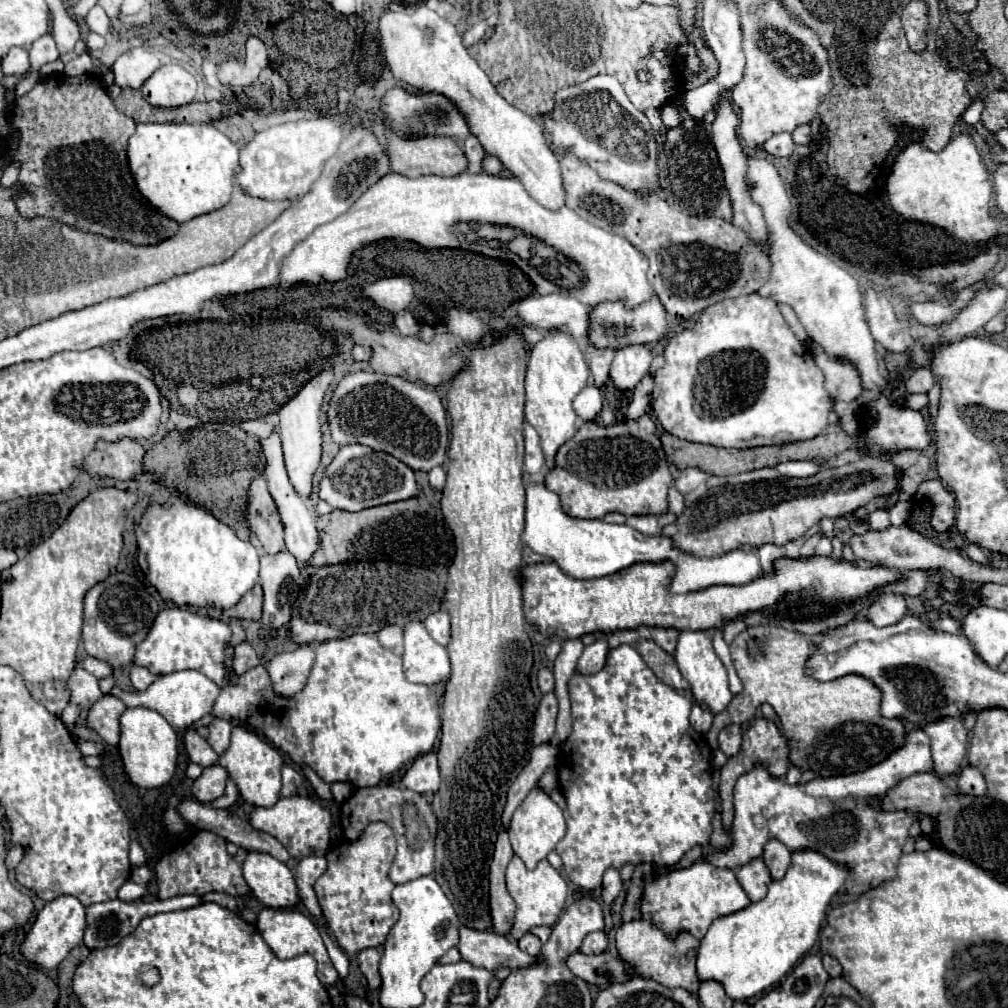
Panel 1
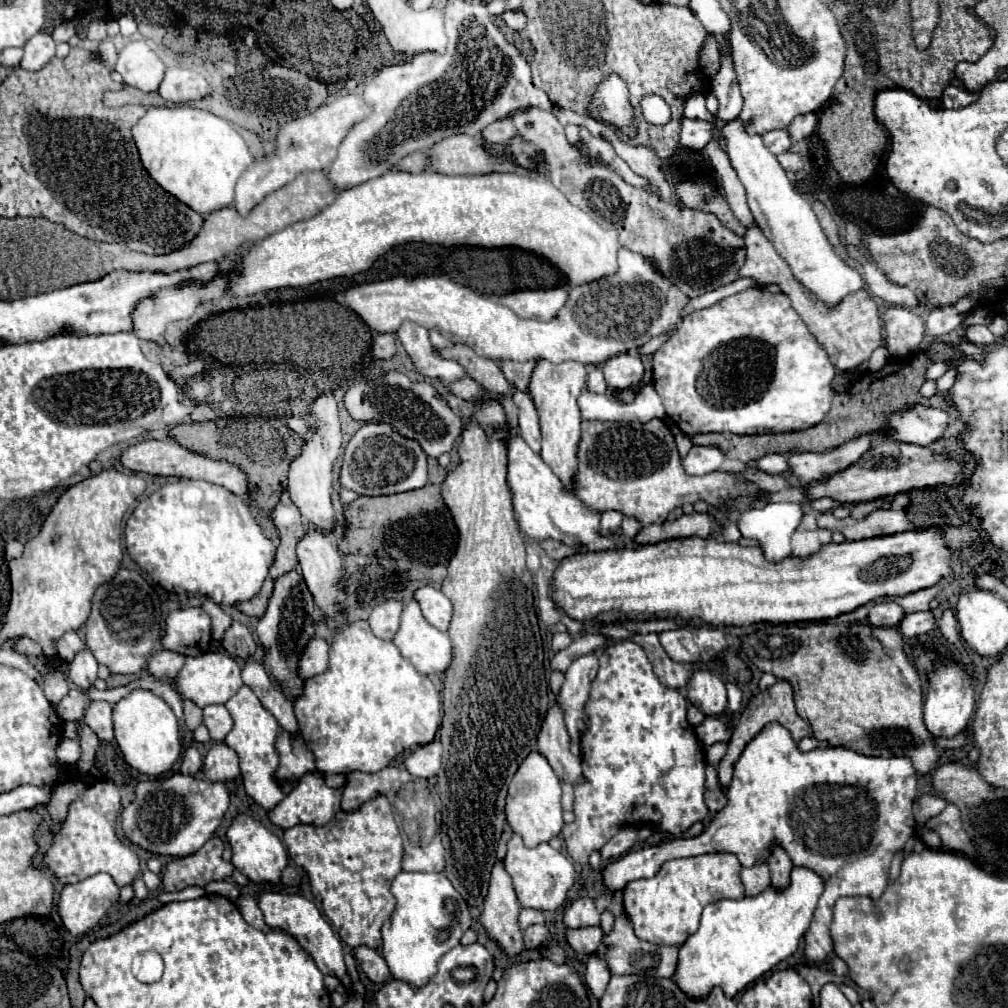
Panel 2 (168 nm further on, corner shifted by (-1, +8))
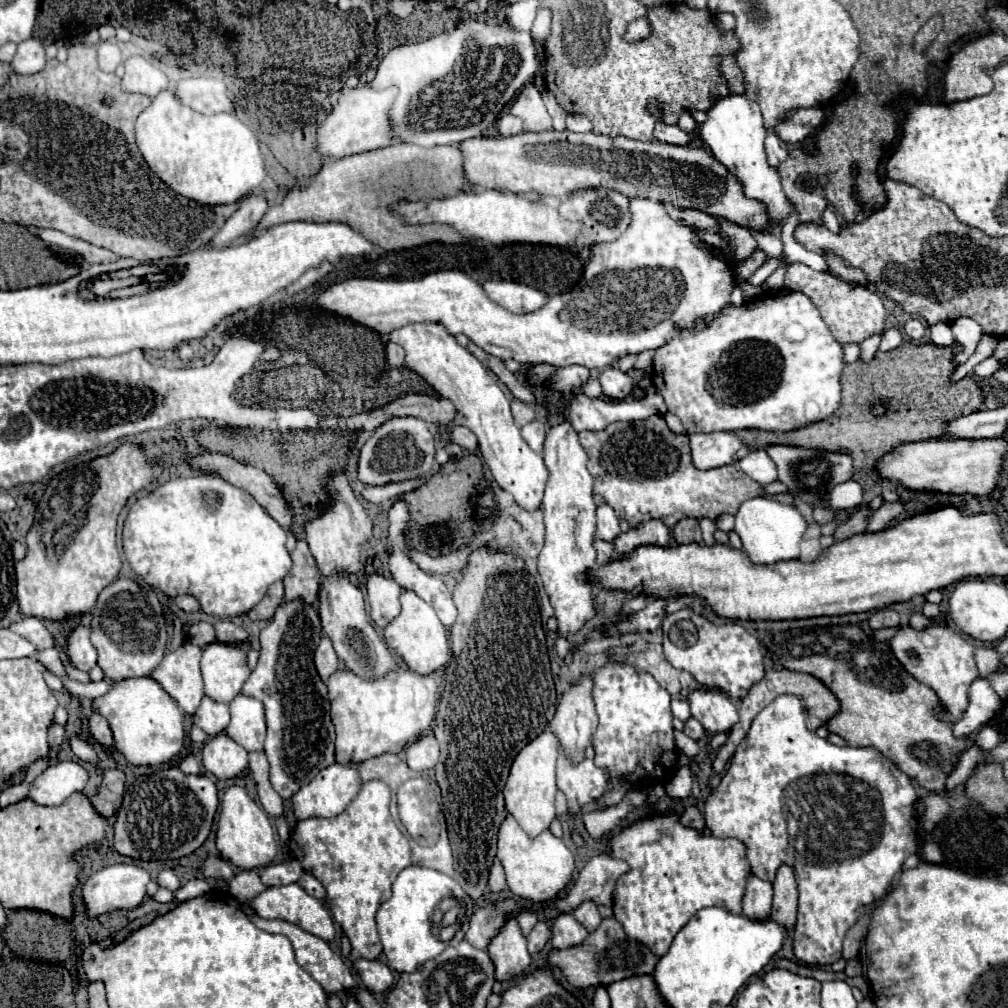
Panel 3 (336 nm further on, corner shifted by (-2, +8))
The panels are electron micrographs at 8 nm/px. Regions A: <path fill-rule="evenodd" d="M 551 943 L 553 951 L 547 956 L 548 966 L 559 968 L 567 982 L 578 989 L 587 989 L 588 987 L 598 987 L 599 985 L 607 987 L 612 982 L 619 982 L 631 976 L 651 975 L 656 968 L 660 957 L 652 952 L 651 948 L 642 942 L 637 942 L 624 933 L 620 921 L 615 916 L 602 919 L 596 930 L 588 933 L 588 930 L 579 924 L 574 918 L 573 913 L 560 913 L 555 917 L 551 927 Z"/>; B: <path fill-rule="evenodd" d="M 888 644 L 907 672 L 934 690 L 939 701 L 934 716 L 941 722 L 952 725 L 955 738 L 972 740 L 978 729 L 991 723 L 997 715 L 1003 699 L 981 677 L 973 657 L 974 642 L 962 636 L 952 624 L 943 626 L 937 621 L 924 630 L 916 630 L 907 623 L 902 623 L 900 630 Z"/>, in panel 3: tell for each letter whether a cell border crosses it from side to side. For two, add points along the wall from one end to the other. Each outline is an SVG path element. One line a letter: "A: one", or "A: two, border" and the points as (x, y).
A: two, border (589, 933), (577, 945), (563, 949), (553, 949)
B: two, border (981, 678), (977, 678), (968, 688), (968, 702), (963, 715), (952, 725)

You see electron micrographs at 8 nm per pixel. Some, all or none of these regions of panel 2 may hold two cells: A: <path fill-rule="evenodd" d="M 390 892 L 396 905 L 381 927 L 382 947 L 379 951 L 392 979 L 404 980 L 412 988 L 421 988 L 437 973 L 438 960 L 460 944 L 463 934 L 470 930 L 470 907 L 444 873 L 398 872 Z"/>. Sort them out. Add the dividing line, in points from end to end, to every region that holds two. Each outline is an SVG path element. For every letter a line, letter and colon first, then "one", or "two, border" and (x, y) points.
A: one

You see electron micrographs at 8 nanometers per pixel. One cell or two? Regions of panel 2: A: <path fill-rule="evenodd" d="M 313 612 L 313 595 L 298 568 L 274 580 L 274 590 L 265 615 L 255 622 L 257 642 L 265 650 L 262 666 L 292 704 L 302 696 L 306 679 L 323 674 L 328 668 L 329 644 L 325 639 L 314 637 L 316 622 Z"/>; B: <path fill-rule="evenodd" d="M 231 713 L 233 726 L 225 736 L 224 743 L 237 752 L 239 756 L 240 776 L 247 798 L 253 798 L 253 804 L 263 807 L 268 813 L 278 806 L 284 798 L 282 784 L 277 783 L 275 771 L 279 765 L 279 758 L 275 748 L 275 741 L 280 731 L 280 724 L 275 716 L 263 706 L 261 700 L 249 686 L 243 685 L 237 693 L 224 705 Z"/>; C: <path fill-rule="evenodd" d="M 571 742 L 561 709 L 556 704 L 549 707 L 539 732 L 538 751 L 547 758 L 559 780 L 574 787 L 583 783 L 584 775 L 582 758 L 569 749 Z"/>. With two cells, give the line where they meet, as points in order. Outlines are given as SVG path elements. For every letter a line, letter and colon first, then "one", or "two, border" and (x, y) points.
A: two, border (313, 636), (298, 659), (298, 672), (305, 679)
B: one
C: one

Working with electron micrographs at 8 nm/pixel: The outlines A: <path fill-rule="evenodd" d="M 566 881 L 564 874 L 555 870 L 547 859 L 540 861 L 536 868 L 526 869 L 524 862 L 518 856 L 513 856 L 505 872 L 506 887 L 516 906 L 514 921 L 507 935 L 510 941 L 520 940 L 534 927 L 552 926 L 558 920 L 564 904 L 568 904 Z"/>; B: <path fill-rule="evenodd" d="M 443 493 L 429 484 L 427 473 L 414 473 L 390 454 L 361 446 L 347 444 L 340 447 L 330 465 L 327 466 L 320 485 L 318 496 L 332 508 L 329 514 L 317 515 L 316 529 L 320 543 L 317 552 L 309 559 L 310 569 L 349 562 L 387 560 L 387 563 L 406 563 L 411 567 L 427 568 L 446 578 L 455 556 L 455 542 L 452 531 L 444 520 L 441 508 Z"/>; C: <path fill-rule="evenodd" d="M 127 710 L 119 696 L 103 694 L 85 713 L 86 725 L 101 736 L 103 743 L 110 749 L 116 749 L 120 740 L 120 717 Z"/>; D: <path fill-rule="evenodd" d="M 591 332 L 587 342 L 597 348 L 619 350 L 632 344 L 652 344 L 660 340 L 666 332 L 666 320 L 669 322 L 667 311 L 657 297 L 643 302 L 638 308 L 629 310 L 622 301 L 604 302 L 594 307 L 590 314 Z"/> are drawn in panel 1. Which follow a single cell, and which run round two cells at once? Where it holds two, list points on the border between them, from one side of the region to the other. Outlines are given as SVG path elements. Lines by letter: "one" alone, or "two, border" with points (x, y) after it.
A: one
B: two, border (415, 473), (418, 490), (407, 499), (382, 503), (359, 511), (335, 509)
C: one
D: one

